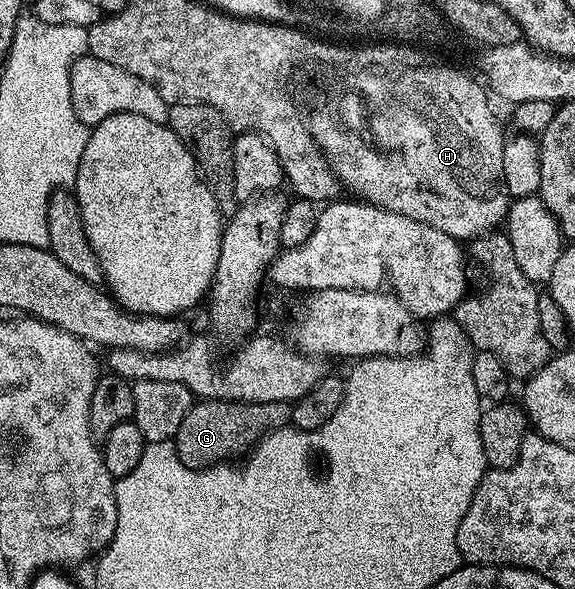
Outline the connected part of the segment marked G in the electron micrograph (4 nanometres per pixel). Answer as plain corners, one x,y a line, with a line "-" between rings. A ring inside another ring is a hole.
205,399
193,402
192,407
182,417
182,425
178,425
175,437
176,455
195,471
203,471
206,467
214,467
218,463
226,463
237,457
247,456
248,452
260,442
269,431
277,431
280,427
289,426
292,409
286,403
229,403
227,399

